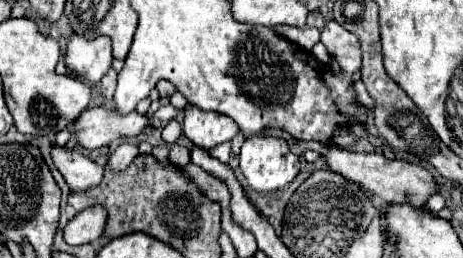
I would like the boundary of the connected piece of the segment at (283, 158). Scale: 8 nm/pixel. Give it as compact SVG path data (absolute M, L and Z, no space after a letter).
M253 136L247 138L245 144L241 146L241 172L247 178L249 186L257 192L279 192L283 190L287 184L291 184L295 180L295 176L299 174L299 156L295 156L289 148L289 144L283 138L271 138L271 136Z

